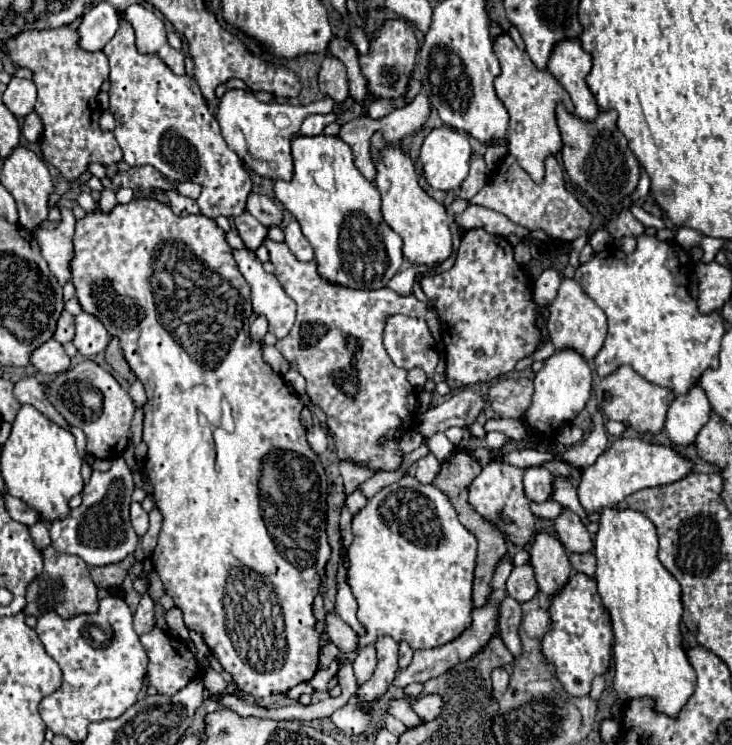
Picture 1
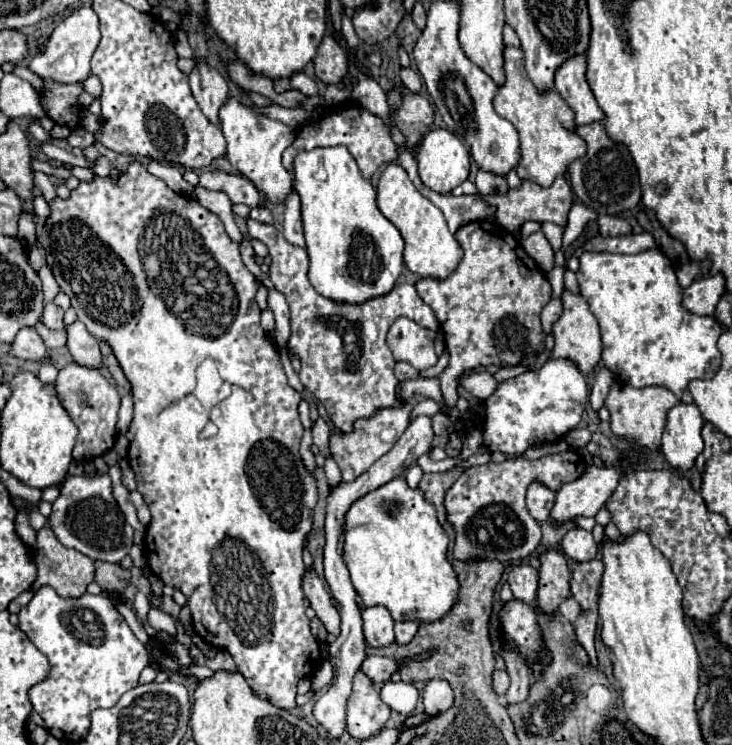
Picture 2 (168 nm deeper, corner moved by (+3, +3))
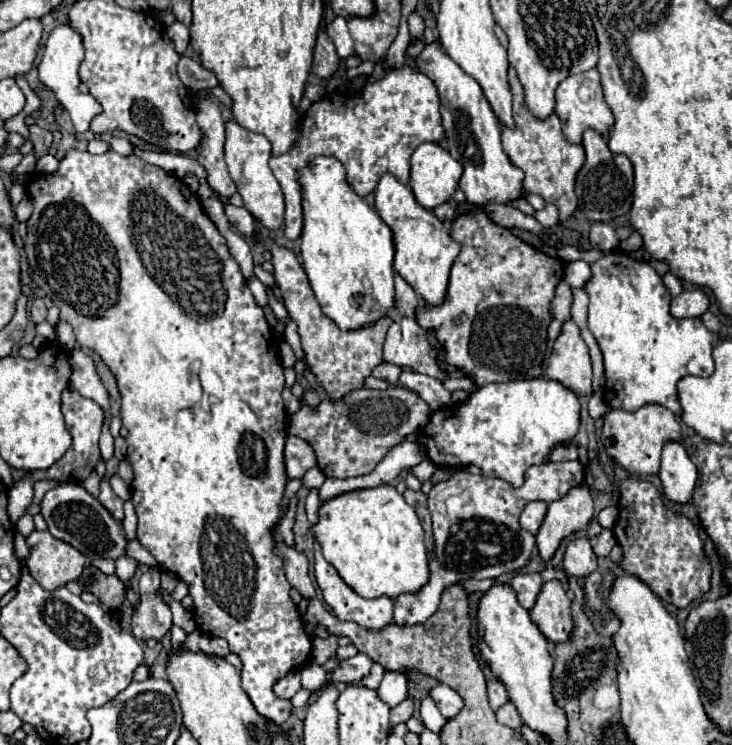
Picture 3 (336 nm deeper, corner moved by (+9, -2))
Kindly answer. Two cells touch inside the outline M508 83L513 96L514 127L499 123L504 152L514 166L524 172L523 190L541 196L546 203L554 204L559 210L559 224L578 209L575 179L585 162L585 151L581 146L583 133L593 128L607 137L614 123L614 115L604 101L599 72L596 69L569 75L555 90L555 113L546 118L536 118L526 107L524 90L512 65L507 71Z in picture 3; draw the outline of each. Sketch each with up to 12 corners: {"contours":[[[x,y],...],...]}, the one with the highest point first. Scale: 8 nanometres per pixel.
{"contours":[[[512,65],[514,127],[499,123],[504,152],[523,190],[559,210],[578,209],[581,144],[556,113],[536,118]],[[596,69],[555,90],[563,134],[581,144],[593,128],[607,137],[614,115]]]}

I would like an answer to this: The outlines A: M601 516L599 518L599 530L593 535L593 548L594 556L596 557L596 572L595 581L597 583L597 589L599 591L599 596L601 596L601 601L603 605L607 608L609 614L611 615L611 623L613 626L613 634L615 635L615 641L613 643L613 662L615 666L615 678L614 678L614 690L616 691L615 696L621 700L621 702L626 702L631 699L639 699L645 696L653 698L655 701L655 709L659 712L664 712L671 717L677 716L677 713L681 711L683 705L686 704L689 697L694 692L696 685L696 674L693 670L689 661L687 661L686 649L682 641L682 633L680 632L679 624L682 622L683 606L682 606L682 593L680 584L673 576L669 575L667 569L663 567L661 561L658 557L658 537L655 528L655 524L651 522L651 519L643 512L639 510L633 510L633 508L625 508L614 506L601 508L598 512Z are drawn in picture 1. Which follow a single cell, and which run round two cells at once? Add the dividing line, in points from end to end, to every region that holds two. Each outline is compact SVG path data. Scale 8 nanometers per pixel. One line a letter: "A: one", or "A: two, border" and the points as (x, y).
A: one

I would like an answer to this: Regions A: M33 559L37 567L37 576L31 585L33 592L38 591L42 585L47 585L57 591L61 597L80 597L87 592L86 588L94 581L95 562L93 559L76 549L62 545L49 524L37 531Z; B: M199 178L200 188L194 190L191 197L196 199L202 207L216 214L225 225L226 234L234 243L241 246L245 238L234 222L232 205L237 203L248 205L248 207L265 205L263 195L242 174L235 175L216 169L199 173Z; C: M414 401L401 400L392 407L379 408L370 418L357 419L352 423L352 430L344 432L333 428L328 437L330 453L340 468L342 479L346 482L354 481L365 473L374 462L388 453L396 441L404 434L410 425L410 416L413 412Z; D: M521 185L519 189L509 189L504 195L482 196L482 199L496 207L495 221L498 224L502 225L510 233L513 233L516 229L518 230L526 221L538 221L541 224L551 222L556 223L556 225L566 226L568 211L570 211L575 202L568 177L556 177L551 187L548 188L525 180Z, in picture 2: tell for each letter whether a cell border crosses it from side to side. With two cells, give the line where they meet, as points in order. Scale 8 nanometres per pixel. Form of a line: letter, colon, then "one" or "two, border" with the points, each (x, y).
A: one
B: two, border (199, 188), (222, 191), (232, 204)
C: one
D: one

